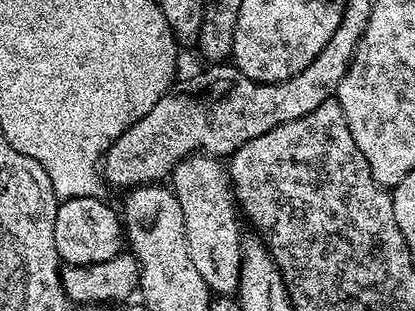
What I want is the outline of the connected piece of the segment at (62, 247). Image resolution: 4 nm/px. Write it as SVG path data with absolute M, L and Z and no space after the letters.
M98 196L64 200L57 210L57 226L53 238L57 242L57 254L64 265L100 264L119 255L125 244L125 229L121 216Z

